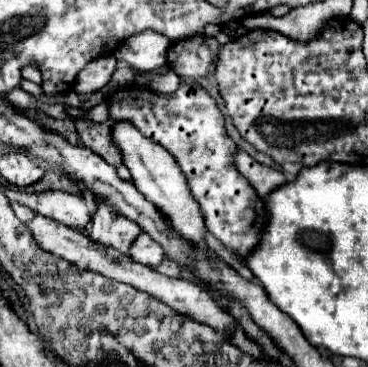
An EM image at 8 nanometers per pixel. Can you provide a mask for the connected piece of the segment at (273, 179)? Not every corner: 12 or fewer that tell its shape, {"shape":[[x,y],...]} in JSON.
{"shape":[[239,150],[237,170],[263,200],[287,182],[281,170]]}

